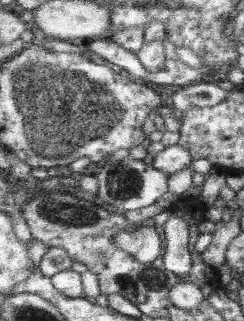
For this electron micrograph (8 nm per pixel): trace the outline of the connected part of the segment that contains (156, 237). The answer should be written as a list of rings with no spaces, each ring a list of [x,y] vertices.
[[[152,225],[131,227],[117,234],[116,245],[132,254],[137,261],[151,264],[163,253],[163,239]]]

